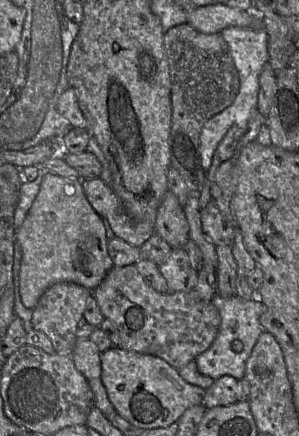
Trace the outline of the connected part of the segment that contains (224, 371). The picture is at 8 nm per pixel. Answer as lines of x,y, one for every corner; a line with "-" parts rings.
218,293
214,295
211,302
218,309
220,325
216,337
209,348
195,358
197,370
213,380
223,375
230,375
237,380
243,379
246,361
251,355
260,334
263,332
259,318
264,312
264,304
258,297
245,300
238,296
225,298

